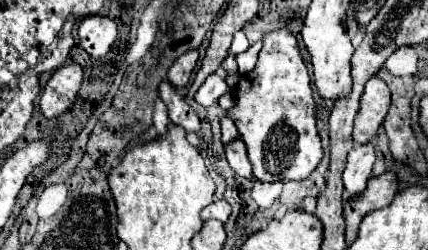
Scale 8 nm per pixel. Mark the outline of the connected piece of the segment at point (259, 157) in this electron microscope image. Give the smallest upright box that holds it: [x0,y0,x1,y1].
[228,29,324,181]

